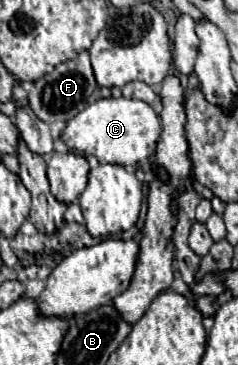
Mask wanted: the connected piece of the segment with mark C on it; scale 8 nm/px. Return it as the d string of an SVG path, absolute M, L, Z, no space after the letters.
M99 99L79 111L71 121L65 123L59 139L69 151L93 155L99 163L115 163L123 167L133 167L155 155L157 139L161 135L161 123L157 113L143 101L137 99Z

